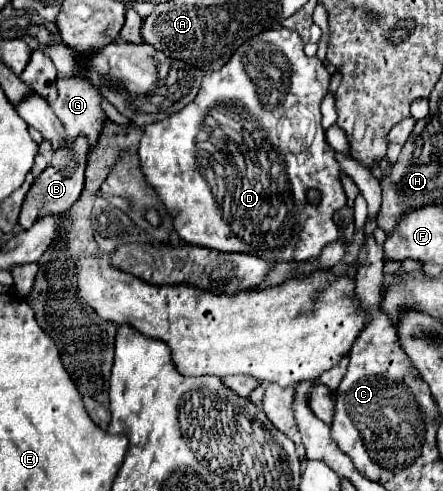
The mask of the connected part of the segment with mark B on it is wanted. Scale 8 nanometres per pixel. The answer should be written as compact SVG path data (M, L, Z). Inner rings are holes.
M83 133L71 143L71 147L61 147L61 149L53 151L47 169L35 179L29 193L25 195L25 201L23 201L23 207L19 213L19 225L23 229L29 229L37 221L37 217L43 217L45 213L67 211L79 199L83 181L85 181L85 167L87 167L89 151L91 151L91 145L87 143L87 137Z

